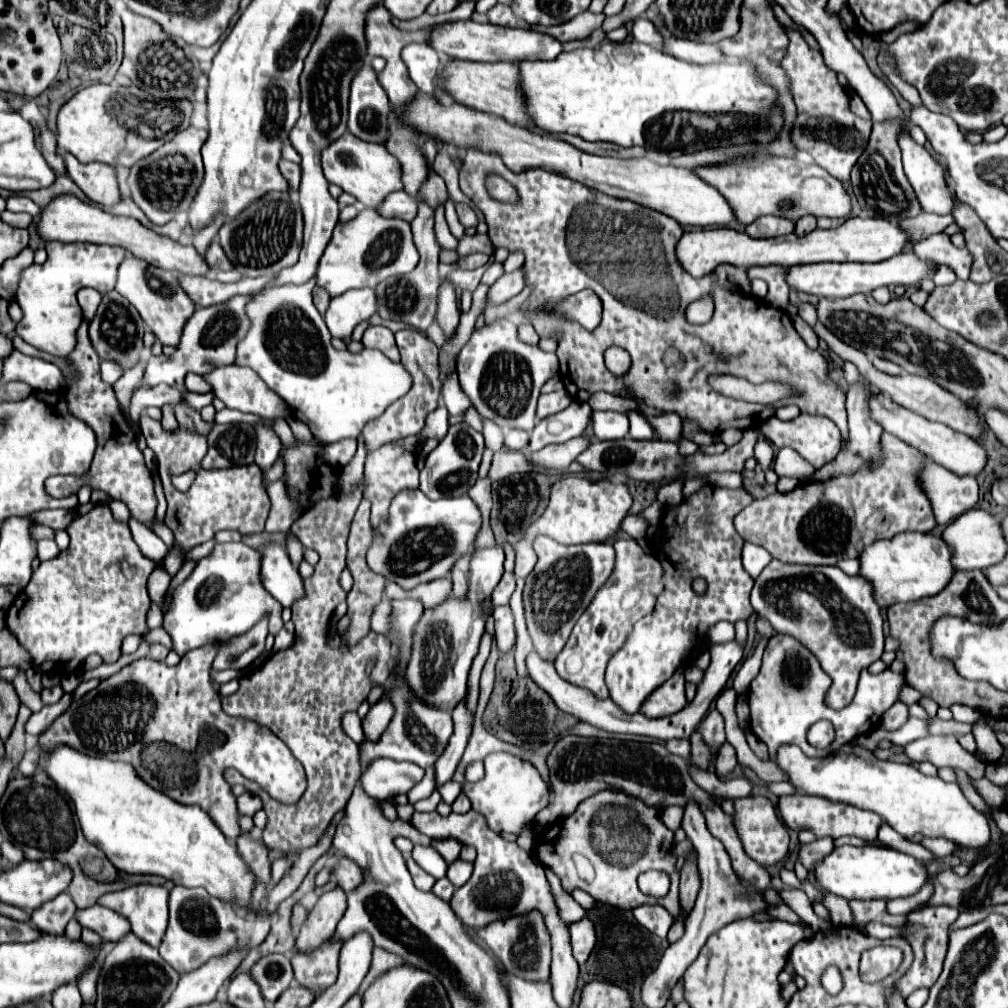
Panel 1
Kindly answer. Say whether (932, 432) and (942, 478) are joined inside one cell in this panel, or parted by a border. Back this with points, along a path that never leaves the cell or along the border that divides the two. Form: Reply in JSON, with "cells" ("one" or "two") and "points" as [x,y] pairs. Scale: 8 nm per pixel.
{"cells":"two","points":[[930,460],[939,463],[948,471],[952,471],[952,473],[960,477],[968,475],[977,477]]}

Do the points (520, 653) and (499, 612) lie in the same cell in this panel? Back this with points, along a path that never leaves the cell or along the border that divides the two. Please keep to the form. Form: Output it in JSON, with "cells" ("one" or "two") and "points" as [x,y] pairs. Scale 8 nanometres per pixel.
{"cells":"two","points":[[510,606],[511,610],[513,611],[513,616],[515,619],[515,634],[517,637],[515,648],[513,648],[513,650]]}

